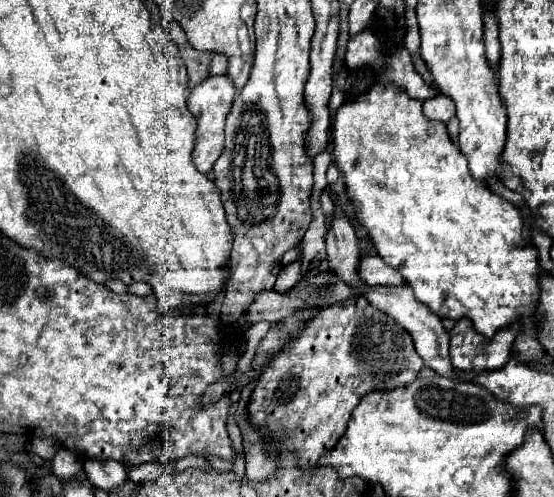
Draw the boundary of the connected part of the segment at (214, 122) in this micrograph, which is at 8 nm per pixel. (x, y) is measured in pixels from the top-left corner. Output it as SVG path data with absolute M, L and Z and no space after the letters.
M225 75L219 77L207 77L201 81L189 95L189 111L197 117L197 143L193 149L193 163L201 173L209 173L223 153L223 129L225 129L225 119L229 115L229 109L235 99L235 87L229 83Z

